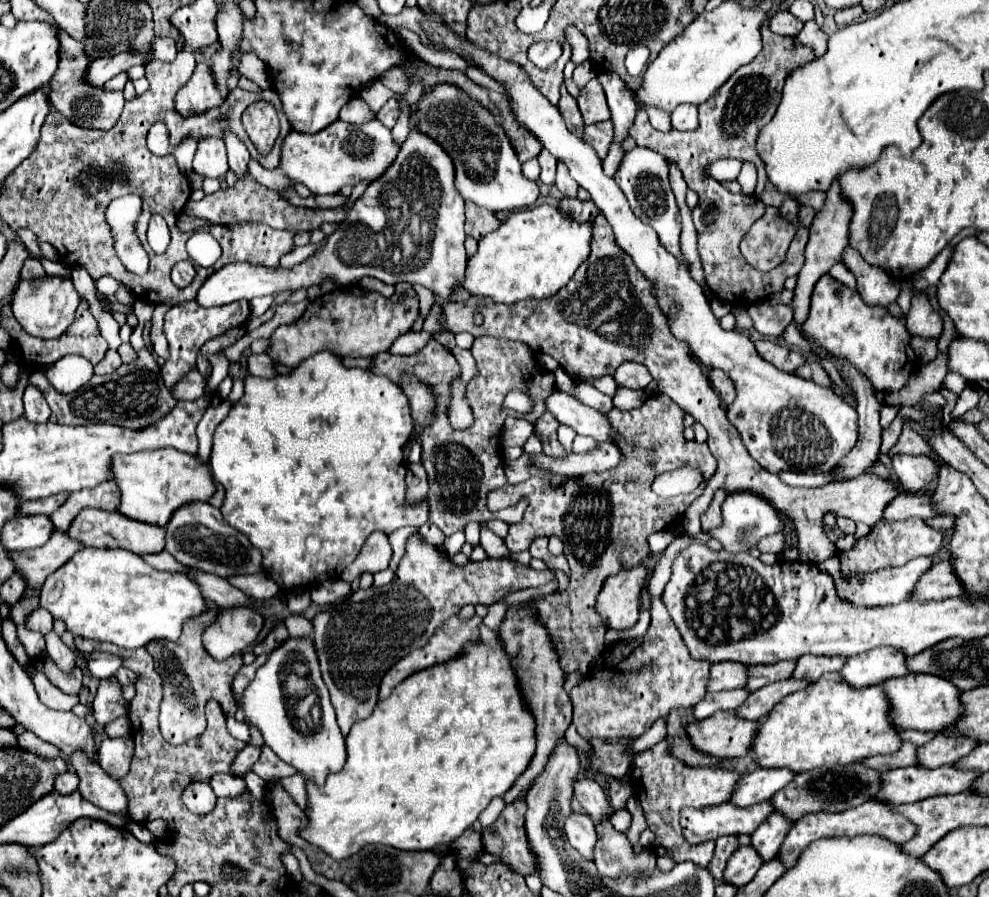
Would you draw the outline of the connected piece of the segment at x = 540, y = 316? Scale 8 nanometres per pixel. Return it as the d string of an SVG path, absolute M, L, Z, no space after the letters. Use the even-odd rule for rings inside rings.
M598 214L592 222L588 258L578 266L572 280L552 298L526 298L516 304L496 304L496 308L486 298L468 298L468 302L462 304L446 304L442 312L446 314L446 330L454 334L470 332L476 338L494 336L526 342L534 352L544 352L558 360L566 374L574 380L602 378L606 374L612 376L622 362L636 360L652 372L660 392L670 396L684 412L692 414L706 428L718 470L710 482L706 482L704 494L692 502L684 514L682 524L688 536L676 536L674 544L664 550L648 579L647 591L652 597L661 597L671 576L672 558L676 558L678 550L690 546L692 542L706 544L710 540L710 536L700 530L700 514L706 512L718 488L726 490L728 494L752 492L768 500L782 518L788 518L794 524L800 540L800 552L804 552L812 562L822 562L836 552L822 528L826 512L850 518L855 523L874 526L880 520L884 506L898 494L892 480L884 480L874 474L862 474L858 478L826 484L822 488L790 488L776 474L760 468L750 458L748 450L744 450L740 434L736 434L736 428L728 422L726 412L720 408L720 398L708 386L708 378L700 370L700 364L692 362L692 358L684 354L684 346L672 338L672 332L668 330L668 318L664 318L664 312L656 306L656 298L652 298L652 286L640 278L640 272L636 266L632 266L632 260L624 254L624 250L620 250L612 228L602 214ZM474 314L482 314L480 326L474 324Z

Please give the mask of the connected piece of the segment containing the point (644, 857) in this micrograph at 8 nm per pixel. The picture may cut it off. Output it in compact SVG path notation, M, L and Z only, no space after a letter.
M608 820L596 824L596 832L598 842L594 846L594 864L602 876L616 878L620 874L638 874L656 868L656 854L652 850L644 850L634 856L628 838L616 832Z

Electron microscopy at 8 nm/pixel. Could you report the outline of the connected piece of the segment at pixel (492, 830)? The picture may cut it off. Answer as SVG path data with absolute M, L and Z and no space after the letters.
M514 802L506 806L498 820L484 830L482 846L490 854L498 854L518 874L536 874L536 856L528 850L528 838L524 834L526 802Z

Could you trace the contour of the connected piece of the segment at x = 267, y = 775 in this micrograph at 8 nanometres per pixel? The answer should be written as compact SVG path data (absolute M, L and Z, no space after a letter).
M268 746L262 748L262 756L260 760L250 768L252 772L256 772L260 778L264 780L278 780L278 778L289 777L297 774L297 770L282 762Z

